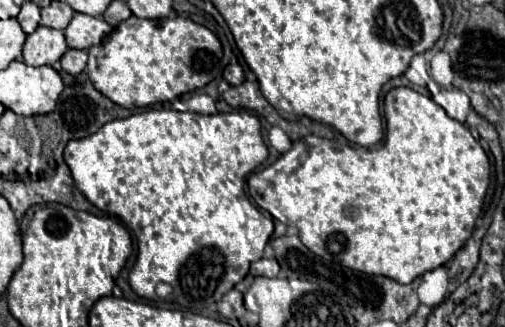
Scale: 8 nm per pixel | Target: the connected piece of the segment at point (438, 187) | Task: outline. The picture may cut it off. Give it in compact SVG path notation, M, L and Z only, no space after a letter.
M405 86L393 88L385 94L383 110L387 129L381 146L339 146L311 134L293 142L293 148L281 154L275 164L251 174L247 186L257 206L273 217L272 240L286 233L298 235L299 230L301 242L329 262L411 284L417 276L453 258L473 234L489 188L489 158L469 128L449 118L429 96Z

